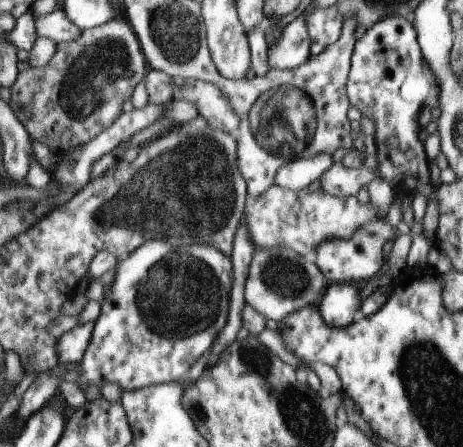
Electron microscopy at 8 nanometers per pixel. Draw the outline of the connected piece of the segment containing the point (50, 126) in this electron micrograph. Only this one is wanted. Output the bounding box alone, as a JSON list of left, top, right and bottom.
[10,16,147,153]

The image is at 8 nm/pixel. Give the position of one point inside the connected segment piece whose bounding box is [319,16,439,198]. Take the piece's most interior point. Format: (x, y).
(388, 81)

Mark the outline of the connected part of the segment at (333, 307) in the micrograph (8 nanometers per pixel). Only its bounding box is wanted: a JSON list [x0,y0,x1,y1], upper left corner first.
[318,282,361,328]

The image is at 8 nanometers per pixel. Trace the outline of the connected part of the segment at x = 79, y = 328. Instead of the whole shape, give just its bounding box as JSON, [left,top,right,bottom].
[57,322,95,364]

